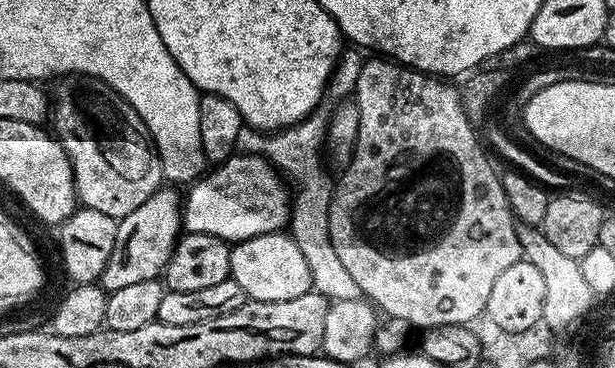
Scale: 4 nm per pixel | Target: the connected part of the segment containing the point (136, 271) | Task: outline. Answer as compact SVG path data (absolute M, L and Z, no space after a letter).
M159 187L147 201L136 207L136 211L132 211L132 215L118 221L116 247L112 255L108 255L108 263L100 278L100 284L107 294L120 291L120 287L144 283L144 279L156 281L163 276L168 259L178 245L179 236L184 229L184 201L180 193L178 197L177 192L179 193L179 190L174 187Z

